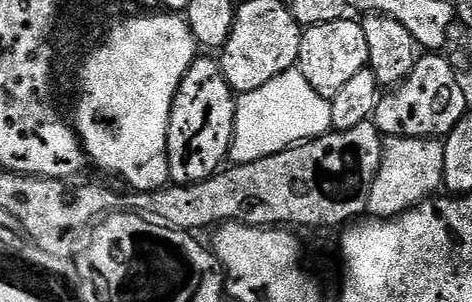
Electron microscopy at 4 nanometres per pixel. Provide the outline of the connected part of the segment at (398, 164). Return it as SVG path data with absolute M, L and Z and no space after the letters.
M387 138L383 159L369 192L366 213L372 214L372 219L386 220L414 210L420 202L440 193L444 172L445 148L442 141L433 138Z

